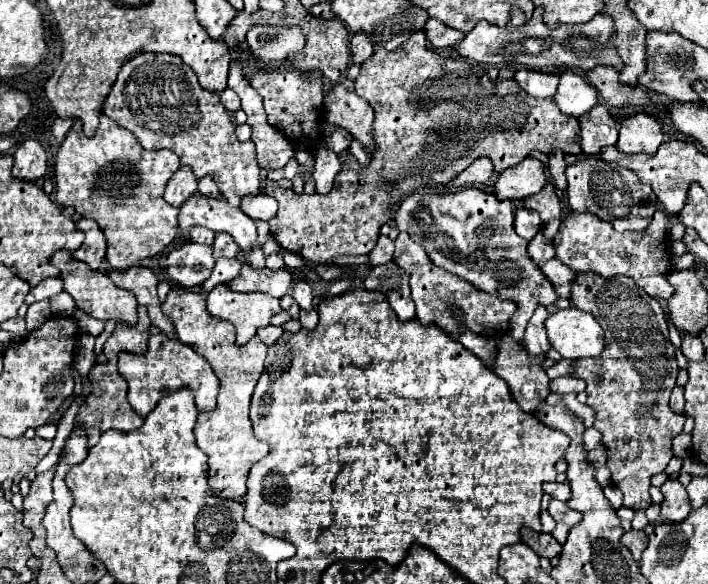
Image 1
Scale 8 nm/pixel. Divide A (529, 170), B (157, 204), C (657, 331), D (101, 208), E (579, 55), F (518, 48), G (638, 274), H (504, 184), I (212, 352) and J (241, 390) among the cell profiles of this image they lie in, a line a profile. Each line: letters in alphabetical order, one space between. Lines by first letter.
A H
B D
C
E F
G
I J

